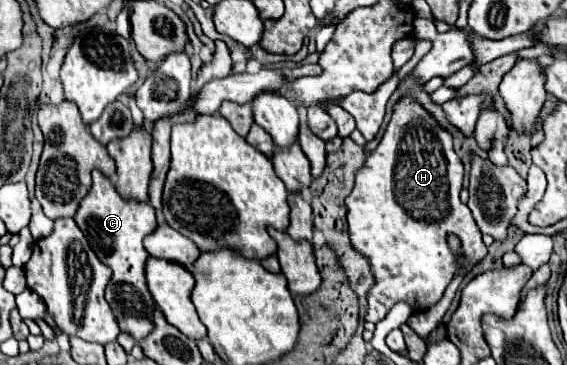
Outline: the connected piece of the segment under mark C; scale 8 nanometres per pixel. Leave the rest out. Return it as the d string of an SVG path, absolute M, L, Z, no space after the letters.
M92 172L92 188L88 196L80 202L80 208L74 216L76 224L82 228L82 232L88 236L88 242L102 264L108 264L112 268L112 280L106 286L106 302L110 304L120 332L130 334L134 340L144 340L154 324L152 316L156 310L156 302L152 300L152 294L148 292L146 280L144 280L144 268L150 258L146 248L142 246L144 236L152 234L158 226L156 212L150 204L124 200L110 178L106 178L102 172Z

